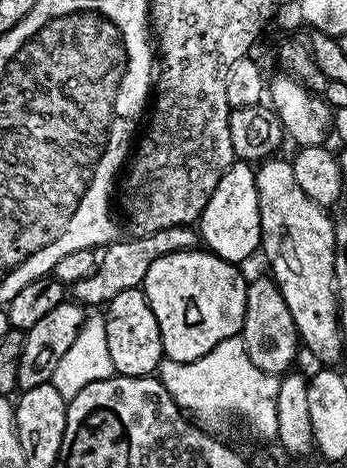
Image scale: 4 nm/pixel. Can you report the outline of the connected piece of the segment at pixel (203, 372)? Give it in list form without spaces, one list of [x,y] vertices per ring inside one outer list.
[[[241,335],[216,343],[208,355],[195,361],[163,360],[156,373],[179,409],[199,413],[202,417],[230,417],[235,413],[260,436],[277,438],[276,391],[279,378],[273,373],[260,371],[260,367],[248,359],[248,347],[244,347]]]

